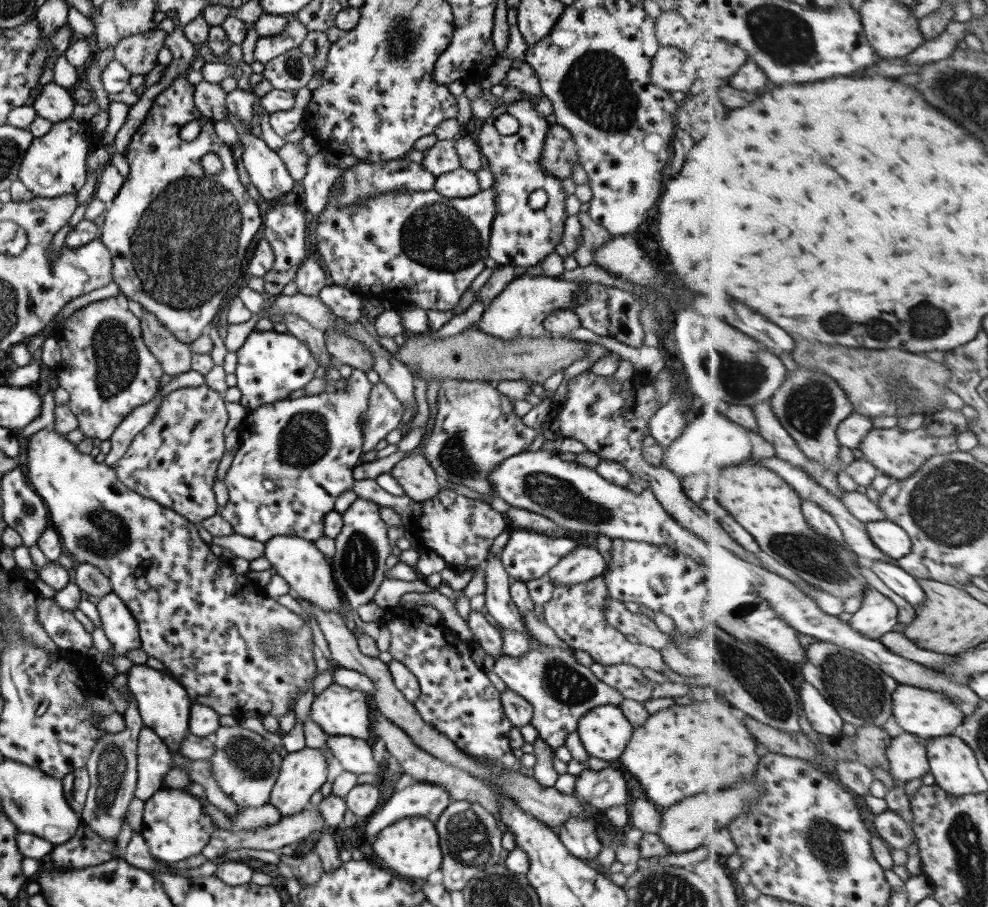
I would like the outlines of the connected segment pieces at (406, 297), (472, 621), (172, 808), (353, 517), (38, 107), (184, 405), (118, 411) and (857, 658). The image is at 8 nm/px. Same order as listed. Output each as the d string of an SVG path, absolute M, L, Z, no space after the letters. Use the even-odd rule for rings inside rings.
M331 186L327 200L317 214L315 246L333 285L348 288L357 298L376 300L377 303L382 301L393 307L415 303L425 312L450 310L484 269L485 258L488 257L488 236L495 214L492 187L467 198L445 198L433 189L425 192L387 190L343 208L337 205L335 195L339 197L339 190L335 192Z
M470 610L467 616L467 626L471 630L472 643L478 644L493 660L501 657L501 637L496 625L483 613Z
M161 786L159 791L143 803L139 832L148 846L148 852L162 864L168 865L199 854L216 829L213 820L203 810L203 802L199 797L191 796L188 791Z
M363 498L355 499L341 513L343 524L334 538L334 554L329 566L338 592L346 606L355 610L360 604L371 601L379 583L383 580L385 558L390 553L387 541L387 524L379 514L379 504Z
M47 83L42 86L31 106L36 116L56 123L70 118L74 103L70 90Z
M203 383L170 391L153 420L133 436L127 450L113 464L117 480L193 524L213 516L218 509L212 485L224 452L223 428L227 419L222 395Z
M120 293L113 298L91 302L75 310L68 318L62 320L54 338L59 344L60 360L53 368L57 384L67 391L67 406L77 418L78 429L84 437L109 440L115 427L141 404L152 400L158 392L160 378L163 374L156 358L143 345L139 319L127 309L128 299Z
M827 641L813 642L807 647L808 660L799 671L804 681L810 682L838 709L845 722L855 728L875 724L883 726L893 714L894 692L899 684L879 664L859 652L843 648ZM855 720L863 720L855 724Z

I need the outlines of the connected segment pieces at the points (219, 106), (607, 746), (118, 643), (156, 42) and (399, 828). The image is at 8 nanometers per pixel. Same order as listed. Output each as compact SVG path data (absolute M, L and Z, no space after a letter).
M201 80L193 87L195 108L199 110L201 116L213 122L227 117L225 97L226 93L219 84Z
M611 704L599 705L583 713L575 731L588 757L608 762L618 759L633 732L621 709Z
M107 593L94 600L99 622L113 652L110 658L124 655L125 651L141 646L136 620L115 593Z
M157 28L123 37L114 46L113 58L130 76L146 75L157 63L157 52L163 48L165 36L166 32Z
M419 816L403 818L383 828L373 838L373 852L385 864L386 869L404 879L422 883L431 872L440 870L442 859L437 832L434 824Z

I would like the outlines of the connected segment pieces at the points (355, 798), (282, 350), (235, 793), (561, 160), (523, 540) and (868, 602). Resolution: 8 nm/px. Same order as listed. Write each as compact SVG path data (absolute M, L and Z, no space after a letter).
M379 783L356 784L343 800L357 818L369 818L382 803L381 788Z
M253 329L235 353L236 367L233 373L240 392L238 403L251 411L263 404L286 399L293 390L303 388L319 368L317 357L313 357L310 349L288 332L259 332Z
M219 726L211 739L214 752L207 762L210 765L211 777L219 791L239 808L259 807L267 803L282 762L278 748L261 735L239 726Z
M550 125L543 140L539 165L545 171L549 171L553 177L563 179L569 177L571 168L577 164L579 164L577 147L569 131L561 125Z
M516 528L509 533L507 544L501 550L499 559L511 580L525 582L541 578L562 556L571 553L579 545L579 542L565 536L549 537L535 531Z
M865 589L860 608L849 620L850 625L861 634L881 640L883 635L895 630L899 624L899 610L891 597L885 596L879 589Z

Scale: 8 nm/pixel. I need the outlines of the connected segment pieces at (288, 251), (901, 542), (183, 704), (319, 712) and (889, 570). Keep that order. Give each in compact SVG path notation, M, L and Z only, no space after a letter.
M273 202L263 218L263 238L270 244L274 261L271 269L262 277L263 292L270 295L279 295L281 289L294 280L296 270L305 256L305 220L304 209L299 203Z
M885 518L866 523L866 526L871 540L881 548L886 556L899 560L910 555L913 540L911 540L910 533L902 525Z
M133 663L127 669L126 675L125 691L135 698L132 704L137 707L142 724L150 728L169 751L178 752L179 742L188 732L189 711L193 703L183 686L175 682L166 672L147 667L145 663Z
M332 682L317 696L313 697L308 718L323 730L323 734L351 736L371 742L373 741L371 722L373 722L372 715L374 712L370 699L363 692L351 690Z
M877 560L872 563L872 569L875 573L896 593L899 593L903 598L907 598L907 602L917 606L917 604L921 604L925 600L925 592L919 586L918 577L914 577L894 562Z

